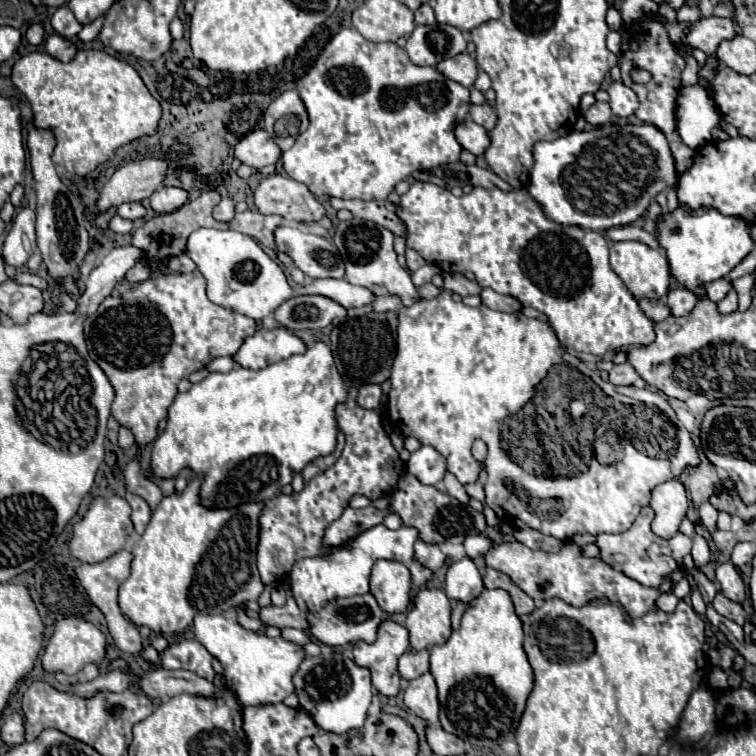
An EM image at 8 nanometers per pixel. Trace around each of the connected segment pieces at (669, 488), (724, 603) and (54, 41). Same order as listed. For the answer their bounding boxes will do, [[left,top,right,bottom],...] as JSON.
[[650,480,688,538],[712,592,746,626],[44,34,76,62]]

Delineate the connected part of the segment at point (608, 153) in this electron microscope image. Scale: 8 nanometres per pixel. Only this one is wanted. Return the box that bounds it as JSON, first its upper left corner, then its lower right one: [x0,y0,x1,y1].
[526,124,676,232]

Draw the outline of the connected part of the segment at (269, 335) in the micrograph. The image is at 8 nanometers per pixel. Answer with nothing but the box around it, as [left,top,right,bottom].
[234,328,306,370]

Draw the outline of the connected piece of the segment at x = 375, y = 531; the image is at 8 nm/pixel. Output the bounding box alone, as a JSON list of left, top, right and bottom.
[292,524,418,612]

